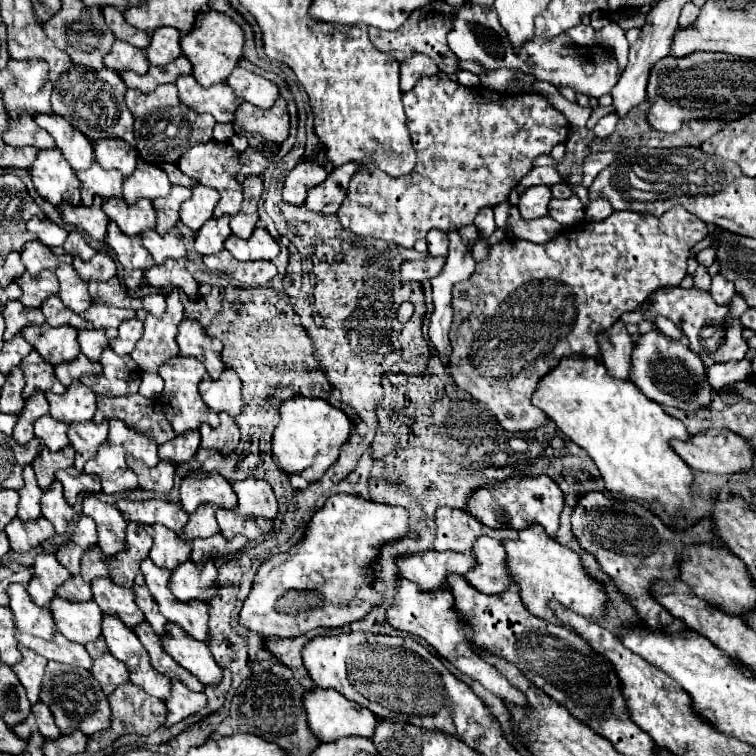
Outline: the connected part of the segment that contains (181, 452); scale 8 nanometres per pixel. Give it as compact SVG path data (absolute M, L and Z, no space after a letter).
M199 430L185 432L183 436L177 436L175 440L159 446L159 460L171 460L173 464L185 464L195 456L199 446L201 446Z

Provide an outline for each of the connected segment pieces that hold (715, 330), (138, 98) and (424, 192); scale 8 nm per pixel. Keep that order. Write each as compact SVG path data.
M661 288L659 292L653 292L649 296L649 306L645 310L639 308L637 312L623 314L621 320L625 324L639 324L641 320L655 322L657 316L669 318L687 336L689 350L695 352L703 360L703 364L707 366L709 362L743 360L743 356L747 352L747 342L741 338L743 326L741 326L739 320L729 318L727 312L729 312L729 308L715 304L707 292L699 292L695 288L691 288L691 290L683 290L683 288Z
M161 84L149 94L143 94L139 90L127 90L125 92L125 104L131 108L135 116L135 140L137 148L143 154L147 162L177 162L177 156L183 148L189 148L197 142L213 140L213 126L215 120L207 114L191 112L179 98L175 84Z
M427 76L421 78L411 92L403 94L403 106L417 152L415 170L403 178L389 178L381 170L355 172L349 182L349 194L343 200L337 218L343 228L353 234L381 238L405 248L413 248L413 244L423 240L431 228L451 232L451 228L459 230L461 226L473 224L473 218L481 208L497 206L509 198L515 184L519 184L519 180L533 168L533 158L549 154L553 146L563 144L569 136L567 118L557 108L549 106L549 102L539 94L511 98L505 94L495 94L483 86L467 88L453 80Z

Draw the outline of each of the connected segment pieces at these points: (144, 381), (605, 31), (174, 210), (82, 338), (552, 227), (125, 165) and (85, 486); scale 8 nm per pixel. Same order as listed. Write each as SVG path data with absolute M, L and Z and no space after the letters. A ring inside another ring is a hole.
M147 372L141 374L141 388L139 388L141 396L155 398L161 394L161 390L163 390L163 380L159 374L147 374Z
M609 22L601 30L597 30L595 40L597 40L597 44L609 44L613 48L613 54L615 54L615 58L619 62L619 68L623 70L625 64L627 64L627 52L629 52L625 30L619 24Z
M175 186L167 198L153 200L153 206L157 210L157 228L155 230L161 236L179 224L179 208L181 208L181 202L187 198L191 198L191 190L183 188L183 186Z
M79 330L79 344L81 344L81 352L97 362L103 348L109 346L109 340L115 338L115 330Z
M513 206L511 216L509 216L509 226L513 226L513 234L517 238L531 240L535 244L547 244L555 240L555 236L561 232L561 224L551 220L551 216L543 216L539 220L521 220L519 210Z
M99 140L93 142L95 146L95 158L97 164L105 170L119 170L123 172L123 176L131 176L131 172L135 172L139 156L135 152L133 146L129 146L125 140Z
M67 468L67 470L59 470L55 476L63 484L65 500L71 506L75 506L79 496L89 496L89 494L101 492L99 476L95 476L95 474L85 474L85 472L77 472L75 468Z

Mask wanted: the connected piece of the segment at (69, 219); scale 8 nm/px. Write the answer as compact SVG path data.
M95 198L91 208L61 204L59 210L61 210L61 214L63 214L65 224L77 228L79 232L87 234L89 238L93 238L93 240L97 240L97 242L105 242L109 218L107 218L107 214L101 210L101 204L103 204L103 200L101 200L101 198Z

